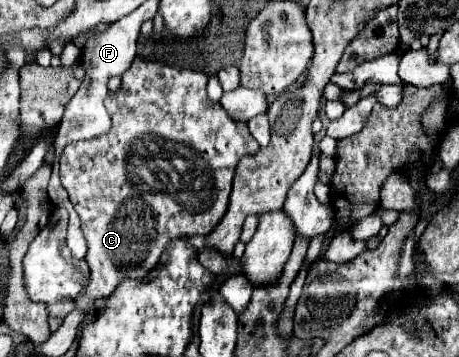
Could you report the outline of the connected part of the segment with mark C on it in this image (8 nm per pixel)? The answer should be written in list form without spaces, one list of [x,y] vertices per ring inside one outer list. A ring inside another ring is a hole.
[[[135,59],[121,81],[121,91],[109,93],[105,99],[111,117],[109,133],[69,143],[61,155],[61,181],[81,217],[81,229],[89,245],[85,259],[91,267],[91,283],[75,299],[79,307],[107,297],[125,277],[145,277],[171,237],[207,237],[227,213],[231,181],[239,159],[259,151],[247,123],[233,121],[219,103],[207,97],[205,73]]]

